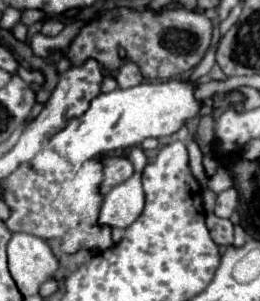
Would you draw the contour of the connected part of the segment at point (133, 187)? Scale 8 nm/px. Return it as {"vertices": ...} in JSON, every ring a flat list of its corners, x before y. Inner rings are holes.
{"vertices":[[140,147,128,151,128,159,134,165,134,175,124,183,116,185,104,199,100,211,100,223,110,223,110,227,128,227,134,219,140,217,144,209,144,189,142,189,142,169,148,163,148,157]]}

